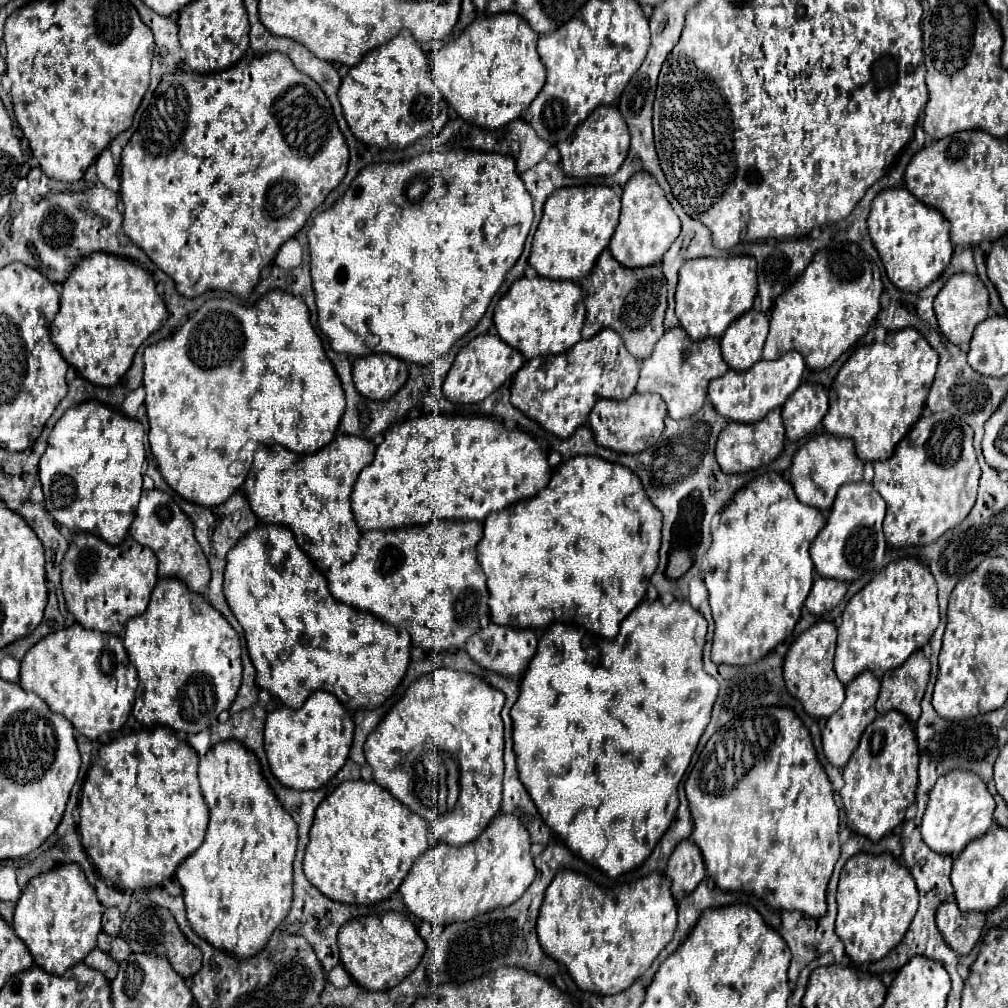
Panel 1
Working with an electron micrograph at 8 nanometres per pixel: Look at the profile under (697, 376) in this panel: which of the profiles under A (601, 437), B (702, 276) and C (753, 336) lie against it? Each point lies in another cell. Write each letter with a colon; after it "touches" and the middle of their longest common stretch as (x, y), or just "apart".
A: touches (659, 395)
B: touches (696, 338)
C: touches (722, 355)

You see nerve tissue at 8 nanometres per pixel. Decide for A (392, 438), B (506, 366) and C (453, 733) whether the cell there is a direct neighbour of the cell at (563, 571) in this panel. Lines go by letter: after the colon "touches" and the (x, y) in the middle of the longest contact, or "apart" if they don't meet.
A: touches (513, 503)
B: apart
C: apart

